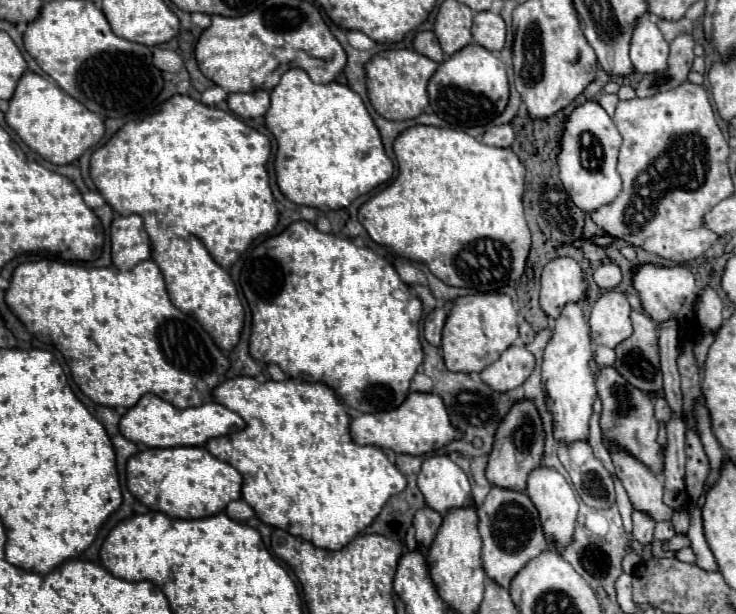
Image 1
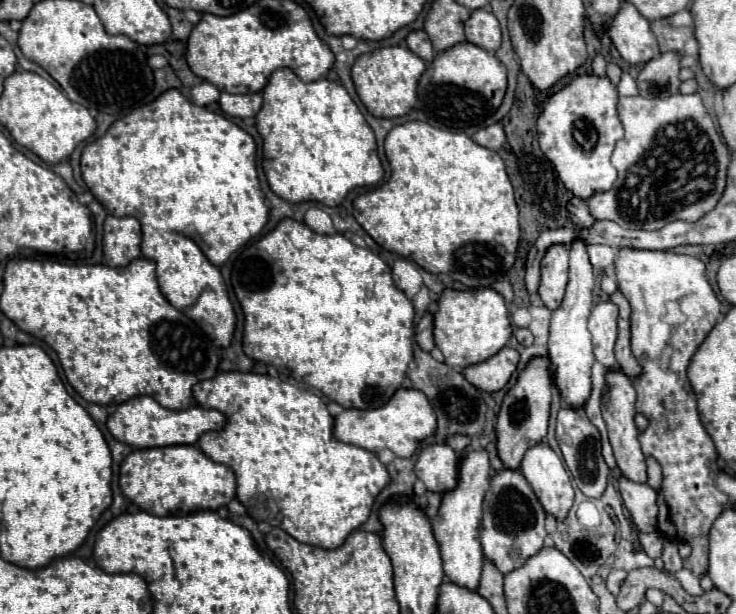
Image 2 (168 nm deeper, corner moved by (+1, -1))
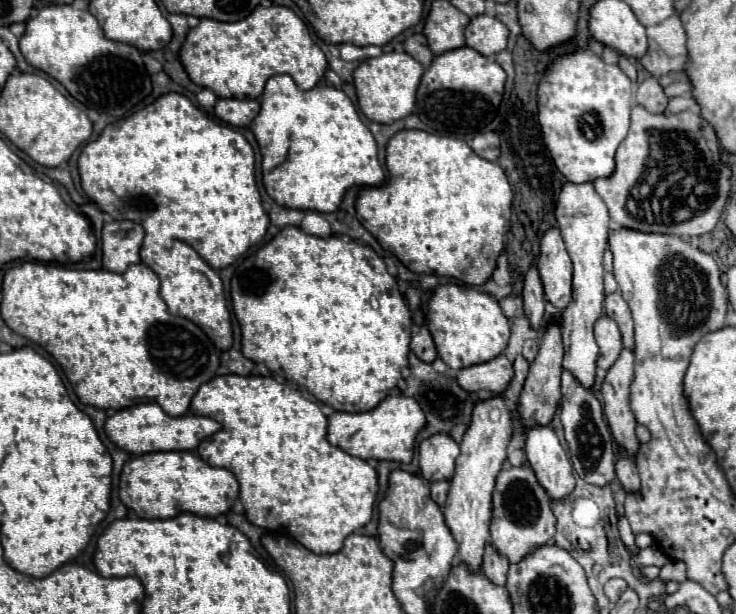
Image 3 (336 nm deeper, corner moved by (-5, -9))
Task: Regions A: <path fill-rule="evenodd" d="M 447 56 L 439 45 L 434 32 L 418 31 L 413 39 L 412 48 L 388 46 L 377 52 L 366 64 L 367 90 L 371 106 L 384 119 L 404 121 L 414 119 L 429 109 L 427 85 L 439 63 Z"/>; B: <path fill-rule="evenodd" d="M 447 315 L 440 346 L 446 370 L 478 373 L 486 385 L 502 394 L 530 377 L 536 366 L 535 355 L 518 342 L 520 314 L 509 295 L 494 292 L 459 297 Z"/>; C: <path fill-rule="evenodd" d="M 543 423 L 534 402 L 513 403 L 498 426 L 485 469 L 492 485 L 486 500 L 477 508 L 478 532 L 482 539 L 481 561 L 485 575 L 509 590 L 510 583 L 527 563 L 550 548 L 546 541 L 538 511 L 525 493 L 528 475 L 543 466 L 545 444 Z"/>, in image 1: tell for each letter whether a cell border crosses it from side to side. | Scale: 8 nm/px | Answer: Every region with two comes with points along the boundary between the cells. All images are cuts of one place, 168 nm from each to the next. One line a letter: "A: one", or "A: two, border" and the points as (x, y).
A: two, border (410, 48), (424, 55), (438, 63)
B: two, border (518, 342), (513, 343), (494, 362), (488, 364), (478, 373)
C: two, border (492, 486), (508, 488), (524, 492)

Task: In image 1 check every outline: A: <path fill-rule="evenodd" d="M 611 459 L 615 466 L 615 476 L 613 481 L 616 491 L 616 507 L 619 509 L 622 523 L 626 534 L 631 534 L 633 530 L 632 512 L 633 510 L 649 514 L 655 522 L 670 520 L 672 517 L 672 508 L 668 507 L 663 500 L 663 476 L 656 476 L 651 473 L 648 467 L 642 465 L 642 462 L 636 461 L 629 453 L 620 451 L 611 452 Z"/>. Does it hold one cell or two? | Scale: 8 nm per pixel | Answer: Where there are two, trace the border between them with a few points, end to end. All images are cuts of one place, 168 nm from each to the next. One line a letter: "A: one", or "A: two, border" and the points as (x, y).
A: two, border (614, 476), (621, 482), (633, 509)

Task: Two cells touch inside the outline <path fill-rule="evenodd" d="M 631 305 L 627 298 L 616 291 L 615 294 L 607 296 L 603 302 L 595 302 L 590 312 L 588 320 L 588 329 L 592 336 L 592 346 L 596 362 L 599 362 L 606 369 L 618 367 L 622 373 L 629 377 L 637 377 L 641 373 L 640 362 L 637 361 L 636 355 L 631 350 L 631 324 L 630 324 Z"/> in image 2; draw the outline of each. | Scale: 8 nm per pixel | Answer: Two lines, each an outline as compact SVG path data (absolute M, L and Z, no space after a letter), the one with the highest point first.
M618 291L615 294L607 296L606 299L608 302L615 304L619 310L618 336L614 348L616 367L629 377L637 377L641 373L642 368L640 362L636 359L637 356L633 355L633 351L631 350L631 305L627 301L627 298Z
M603 299L601 304L595 302L588 320L596 362L606 369L616 367L614 348L618 336L618 315L617 306Z

